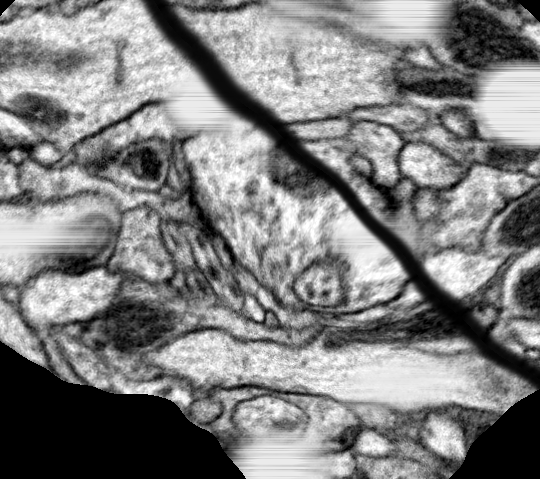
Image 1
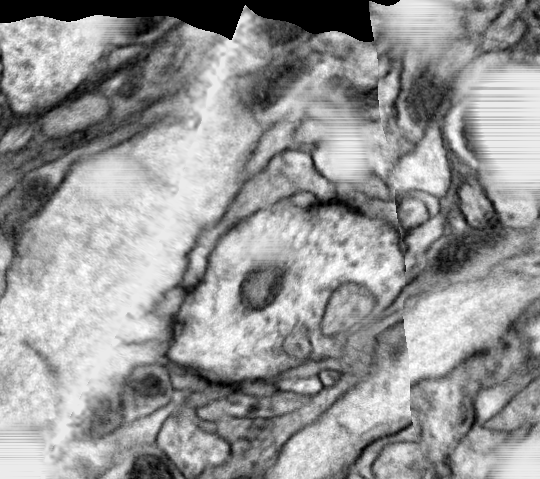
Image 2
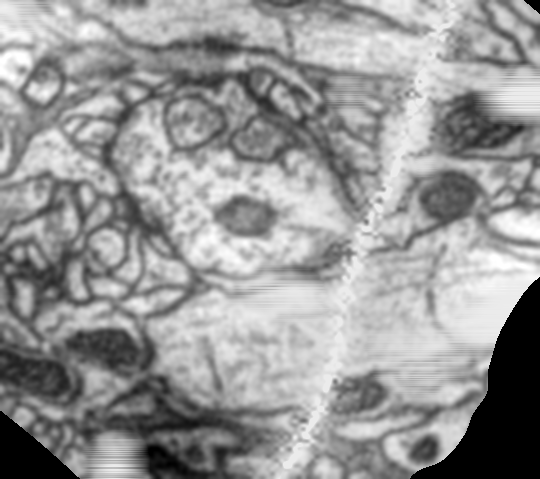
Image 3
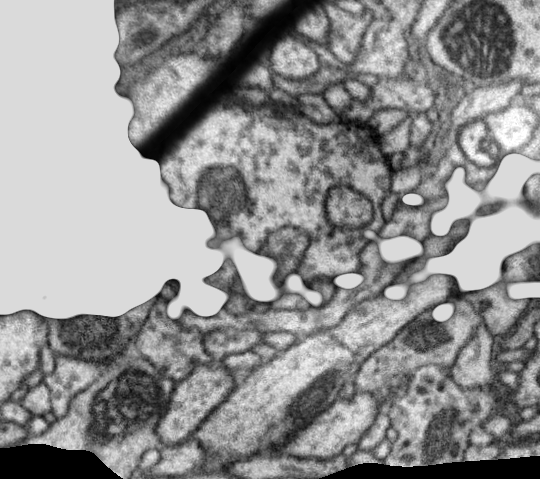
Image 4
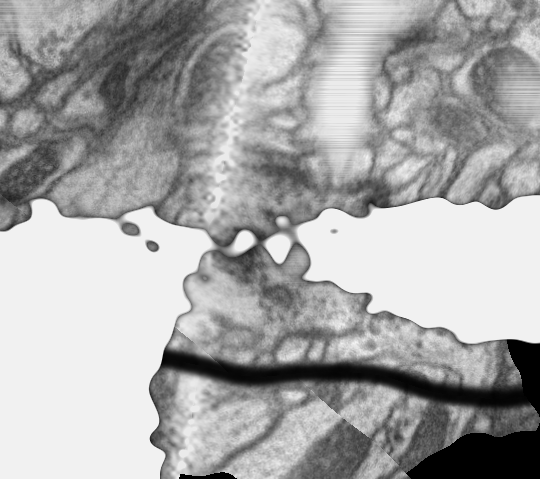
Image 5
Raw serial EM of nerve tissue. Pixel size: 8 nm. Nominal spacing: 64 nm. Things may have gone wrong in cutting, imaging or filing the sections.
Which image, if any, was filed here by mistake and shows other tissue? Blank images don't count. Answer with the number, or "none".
none

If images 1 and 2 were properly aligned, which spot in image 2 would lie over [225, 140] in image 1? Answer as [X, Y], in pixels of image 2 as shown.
[203, 326]

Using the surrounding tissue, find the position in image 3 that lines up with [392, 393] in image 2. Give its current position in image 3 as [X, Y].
[230, 22]

